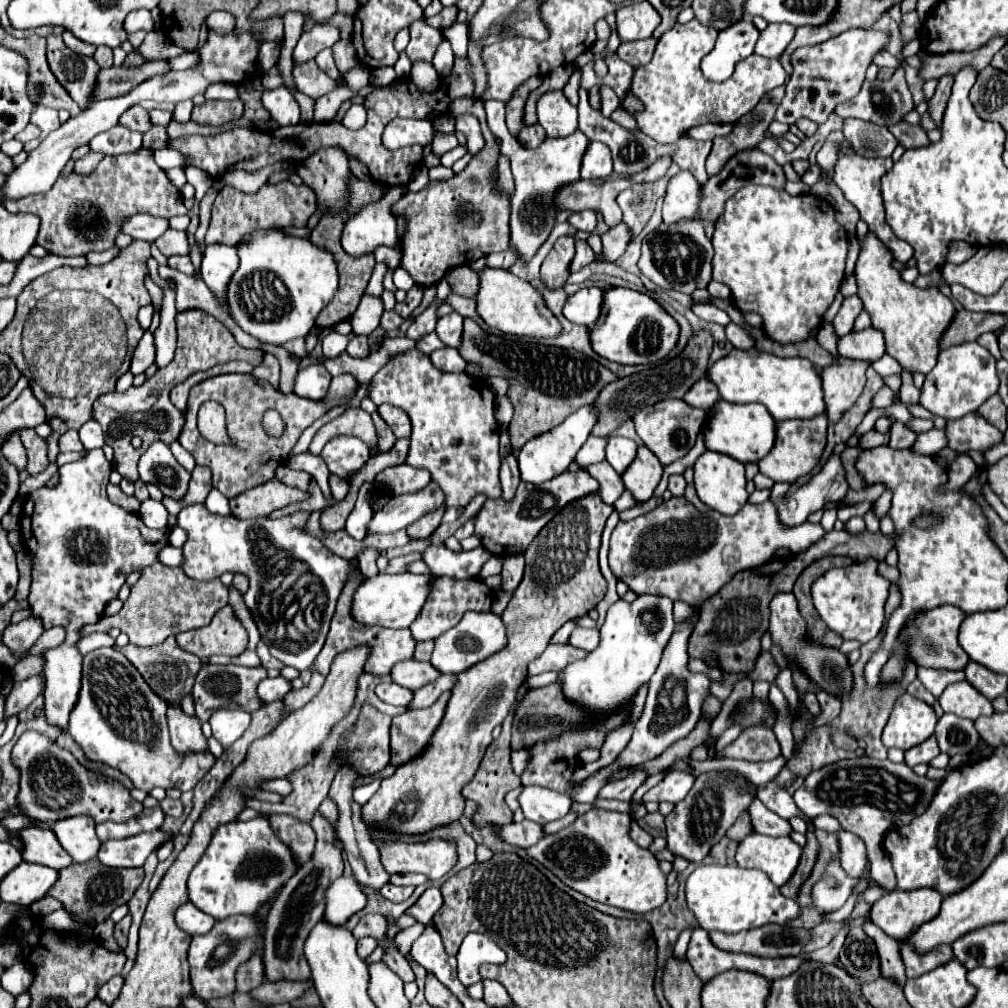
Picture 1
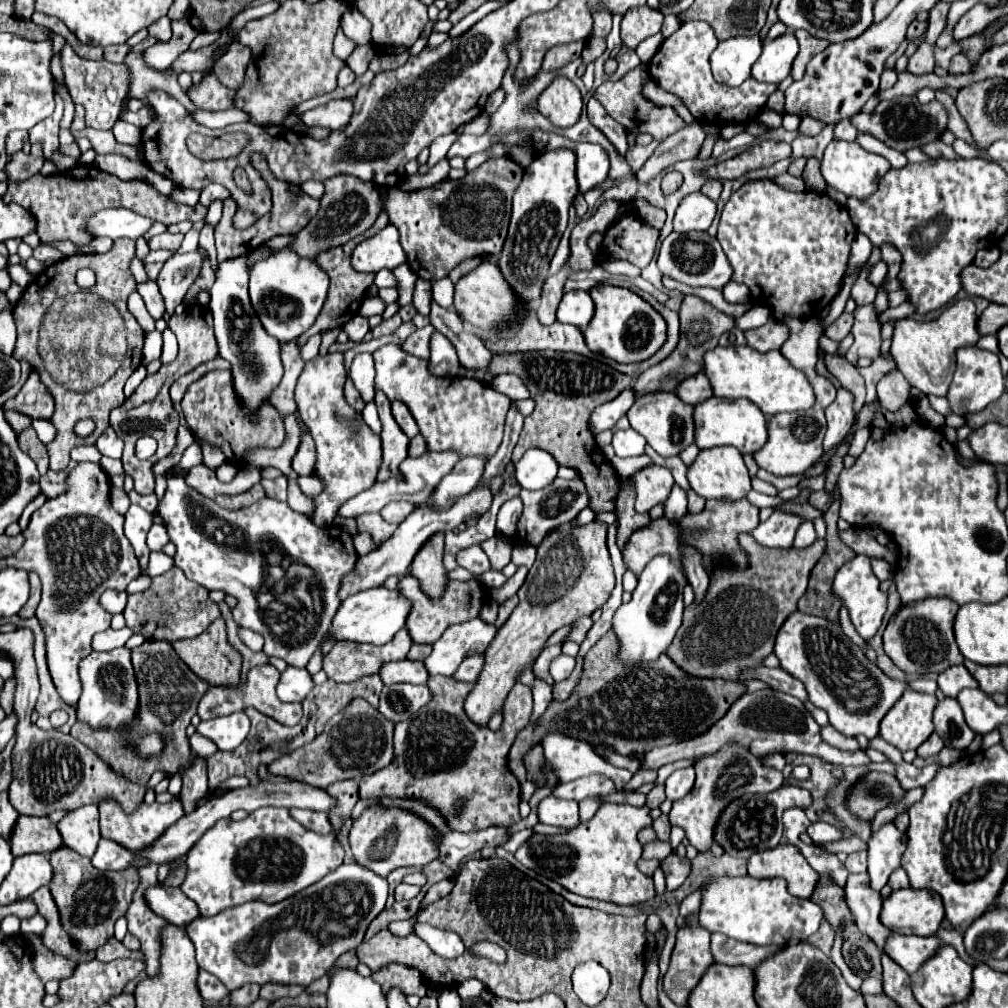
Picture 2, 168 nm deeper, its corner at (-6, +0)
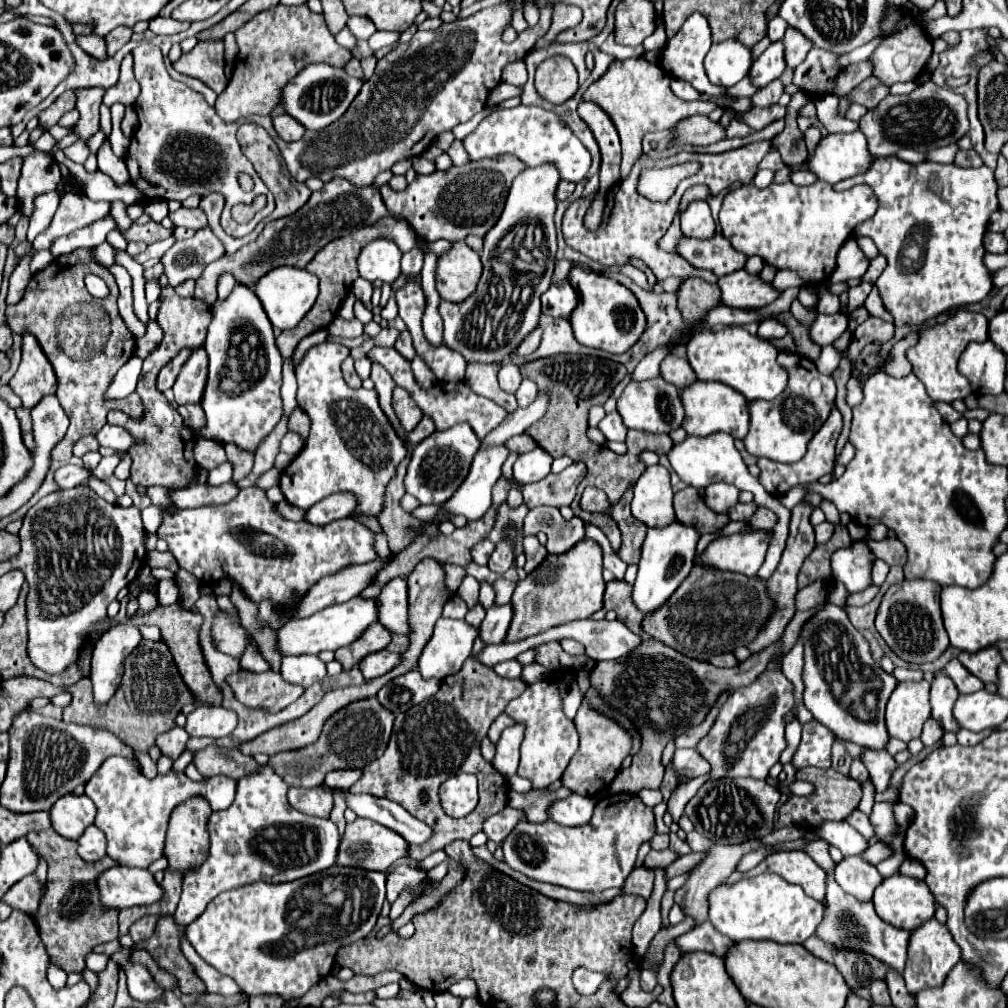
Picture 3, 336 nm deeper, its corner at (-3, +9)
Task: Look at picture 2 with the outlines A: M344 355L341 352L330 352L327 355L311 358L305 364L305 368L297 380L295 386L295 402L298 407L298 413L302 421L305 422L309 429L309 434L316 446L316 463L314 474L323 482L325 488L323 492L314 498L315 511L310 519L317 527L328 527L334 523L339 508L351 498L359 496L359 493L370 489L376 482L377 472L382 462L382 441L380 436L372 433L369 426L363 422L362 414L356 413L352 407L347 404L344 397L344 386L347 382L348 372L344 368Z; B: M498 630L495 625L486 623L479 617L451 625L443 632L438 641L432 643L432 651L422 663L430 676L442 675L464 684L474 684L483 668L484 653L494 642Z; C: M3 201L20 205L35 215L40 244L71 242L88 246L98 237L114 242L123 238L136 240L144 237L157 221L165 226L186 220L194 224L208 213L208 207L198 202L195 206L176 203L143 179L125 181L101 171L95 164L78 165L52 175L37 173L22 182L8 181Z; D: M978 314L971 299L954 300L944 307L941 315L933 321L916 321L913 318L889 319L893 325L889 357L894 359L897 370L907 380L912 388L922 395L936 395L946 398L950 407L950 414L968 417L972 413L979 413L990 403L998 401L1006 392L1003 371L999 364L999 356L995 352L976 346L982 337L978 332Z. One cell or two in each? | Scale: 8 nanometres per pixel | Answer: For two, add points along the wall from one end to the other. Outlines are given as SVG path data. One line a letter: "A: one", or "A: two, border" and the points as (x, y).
A: one
B: two, border (483, 654), (467, 656), (455, 669), (452, 677)
C: two, border (155, 222), (149, 216), (124, 206), (101, 209), (87, 224), (89, 231), (96, 237)
D: two, border (975, 346), (960, 346), (954, 352), (955, 367), (946, 391), (946, 397)

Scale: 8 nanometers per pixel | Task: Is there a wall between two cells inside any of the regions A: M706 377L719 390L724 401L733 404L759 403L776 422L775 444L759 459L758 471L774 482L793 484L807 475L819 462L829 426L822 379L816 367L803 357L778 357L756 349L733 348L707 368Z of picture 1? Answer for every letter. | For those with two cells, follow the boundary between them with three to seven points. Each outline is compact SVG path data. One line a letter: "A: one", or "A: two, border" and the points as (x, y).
A: two, border (825, 412), (823, 411), (811, 419), (792, 418), (776, 422)

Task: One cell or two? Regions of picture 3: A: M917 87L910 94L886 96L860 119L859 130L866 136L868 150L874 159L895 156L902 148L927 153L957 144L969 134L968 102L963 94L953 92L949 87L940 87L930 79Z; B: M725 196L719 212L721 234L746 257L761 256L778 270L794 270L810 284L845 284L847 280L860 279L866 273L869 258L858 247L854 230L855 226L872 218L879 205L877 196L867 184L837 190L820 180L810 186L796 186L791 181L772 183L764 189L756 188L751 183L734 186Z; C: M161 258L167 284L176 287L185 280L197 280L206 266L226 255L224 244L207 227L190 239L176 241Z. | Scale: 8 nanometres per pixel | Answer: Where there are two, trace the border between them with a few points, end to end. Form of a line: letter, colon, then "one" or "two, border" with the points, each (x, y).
A: one
B: two, border (855, 235), (851, 236), (837, 251), (835, 265), (828, 281)
C: one

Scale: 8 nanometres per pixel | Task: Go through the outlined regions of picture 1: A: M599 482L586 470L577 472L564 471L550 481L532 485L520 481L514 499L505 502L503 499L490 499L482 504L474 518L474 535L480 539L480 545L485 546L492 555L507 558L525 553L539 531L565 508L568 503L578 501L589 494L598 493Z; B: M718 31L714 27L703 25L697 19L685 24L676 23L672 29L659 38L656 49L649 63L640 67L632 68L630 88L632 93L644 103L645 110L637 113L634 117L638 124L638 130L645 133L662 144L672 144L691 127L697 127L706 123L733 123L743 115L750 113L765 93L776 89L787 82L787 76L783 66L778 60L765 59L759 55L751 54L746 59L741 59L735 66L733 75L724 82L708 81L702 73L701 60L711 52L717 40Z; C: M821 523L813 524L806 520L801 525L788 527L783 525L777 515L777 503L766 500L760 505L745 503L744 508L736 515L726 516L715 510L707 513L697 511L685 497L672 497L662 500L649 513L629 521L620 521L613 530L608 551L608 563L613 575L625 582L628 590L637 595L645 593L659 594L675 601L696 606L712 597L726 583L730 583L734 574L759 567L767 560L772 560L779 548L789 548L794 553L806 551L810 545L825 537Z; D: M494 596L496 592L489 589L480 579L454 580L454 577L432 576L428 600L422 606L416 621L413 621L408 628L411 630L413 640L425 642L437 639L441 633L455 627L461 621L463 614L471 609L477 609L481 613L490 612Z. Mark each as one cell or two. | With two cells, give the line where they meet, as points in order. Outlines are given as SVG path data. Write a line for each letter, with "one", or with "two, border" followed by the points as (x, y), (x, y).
A: one
B: one
C: one
D: one

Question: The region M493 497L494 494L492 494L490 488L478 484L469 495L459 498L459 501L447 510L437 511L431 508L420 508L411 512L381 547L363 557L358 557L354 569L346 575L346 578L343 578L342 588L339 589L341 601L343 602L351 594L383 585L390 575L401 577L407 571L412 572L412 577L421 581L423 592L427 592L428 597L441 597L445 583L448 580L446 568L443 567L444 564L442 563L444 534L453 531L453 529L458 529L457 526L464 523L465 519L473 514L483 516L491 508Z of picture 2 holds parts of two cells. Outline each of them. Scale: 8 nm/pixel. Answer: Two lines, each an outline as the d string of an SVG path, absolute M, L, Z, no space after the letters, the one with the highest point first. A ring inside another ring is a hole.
M478 484L475 486L475 489L472 489L469 495L459 498L459 501L447 510L437 511L431 508L420 508L411 512L381 547L376 548L376 550L367 553L363 557L358 557L354 569L346 575L346 578L343 578L342 588L339 589L341 601L343 602L351 594L383 585L390 575L398 577L405 575L409 571L417 551L419 551L420 547L429 537L433 536L434 533L441 532L445 534L448 531L453 531L453 529L458 529L457 526L460 523L464 523L465 519L471 517L473 514L483 516L491 508L493 497L494 494L492 494L490 488L485 488L482 484Z
M434 533L417 551L409 568L412 577L421 581L423 592L431 598L441 597L448 580L442 563L444 541L444 533Z

